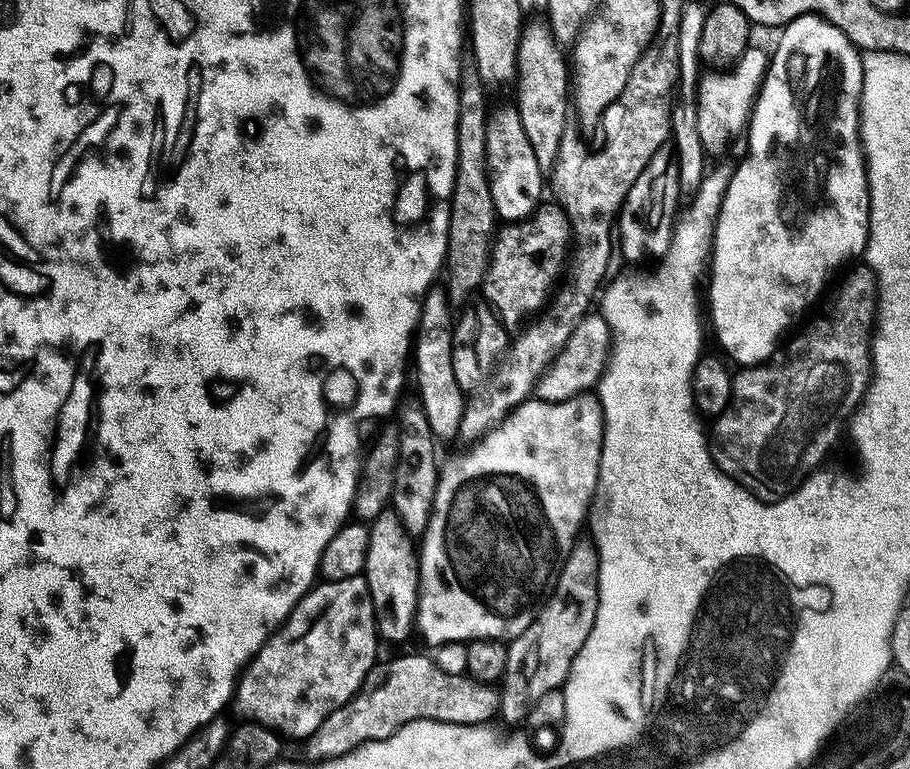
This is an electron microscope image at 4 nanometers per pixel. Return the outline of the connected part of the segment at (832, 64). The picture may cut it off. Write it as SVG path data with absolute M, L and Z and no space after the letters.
M809 14L807 16L799 16L794 18L788 24L785 24L779 33L780 41L776 44L776 49L772 52L772 61L769 62L768 68L764 72L764 81L760 84L760 92L756 95L756 102L752 105L752 118L748 122L746 129L746 140L748 136L748 153L744 156L744 161L739 165L735 165L732 177L728 183L728 189L724 195L724 201L720 207L720 212L716 215L716 236L712 240L712 254L710 257L710 276L712 272L712 281L708 284L708 292L706 288L706 312L712 315L712 328L716 331L716 340L724 347L723 355L729 361L737 360L737 365L751 366L753 364L763 364L773 352L777 351L778 345L781 343L780 335L815 302L820 296L820 291L828 284L828 279L843 266L847 260L863 257L864 247L868 245L868 223L870 222L870 198L868 197L868 165L864 159L864 146L860 142L860 95L862 94L862 82L864 81L864 62L861 53L846 38L846 34L842 34L842 30L838 30L838 26L834 26L830 21L822 16Z

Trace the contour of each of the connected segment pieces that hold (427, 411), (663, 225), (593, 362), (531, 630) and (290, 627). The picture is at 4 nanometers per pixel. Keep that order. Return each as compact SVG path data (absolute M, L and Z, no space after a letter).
M430 290L424 295L420 309L420 322L414 337L414 368L416 364L416 384L420 387L420 400L430 430L437 438L455 437L458 432L462 411L462 393L454 378L452 365L452 334L448 308L450 301L447 291Z
M663 146L654 153L645 169L624 195L624 205L618 217L618 248L628 260L644 260L647 256L662 258L672 241L672 230L678 215L682 193L673 149Z
M585 315L584 319L576 321L576 328L570 334L566 346L562 346L560 353L552 360L551 368L540 376L535 395L546 402L562 402L591 393L599 385L600 376L608 367L613 345L612 328L603 316Z
M595 547L573 548L566 566L562 566L562 574L558 574L558 582L548 602L540 607L534 622L530 622L530 626L508 644L504 679L498 688L499 718L516 724L528 711L531 713L537 707L544 694L563 689L578 650L584 649L590 630L594 630L594 618L598 614L599 573L600 562Z
M361 574L317 583L292 607L292 613L269 636L258 654L248 661L248 667L236 682L234 708L236 704L245 721L275 728L281 737L293 736L297 742L303 742L364 685L366 674L378 660L376 644L376 615L368 579Z

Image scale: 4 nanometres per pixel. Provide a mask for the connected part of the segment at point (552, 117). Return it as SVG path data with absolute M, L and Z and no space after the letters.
M529 23L520 33L520 46L518 58L516 59L516 72L518 81L516 87L516 103L514 108L520 113L522 130L526 130L526 138L530 142L531 149L534 150L534 158L538 160L538 166L541 172L551 173L552 167L556 165L558 158L558 146L562 146L564 133L569 131L568 110L570 114L570 70L564 62L561 47L552 37L552 30L547 23L540 24Z

